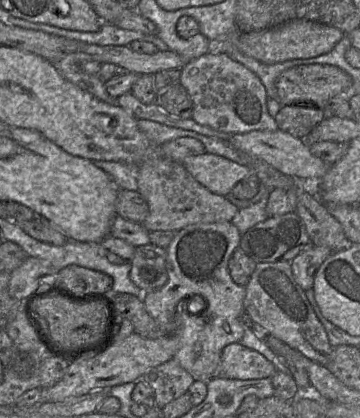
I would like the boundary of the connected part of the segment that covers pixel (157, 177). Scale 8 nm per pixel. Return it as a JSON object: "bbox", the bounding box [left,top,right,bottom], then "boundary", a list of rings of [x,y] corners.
{"bbox":[137,137,239,231],"boundary":[[[180,137],[164,142],[161,146],[153,146],[146,156],[137,165],[138,192],[145,198],[149,213],[142,225],[149,231],[179,231],[189,225],[198,223],[231,222],[239,209],[227,198],[209,191],[205,186],[197,182],[183,166],[182,161],[187,156],[205,153],[204,145],[191,137]]]}

